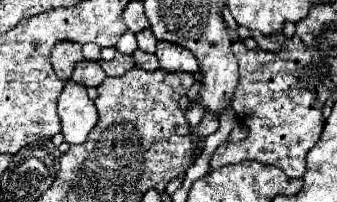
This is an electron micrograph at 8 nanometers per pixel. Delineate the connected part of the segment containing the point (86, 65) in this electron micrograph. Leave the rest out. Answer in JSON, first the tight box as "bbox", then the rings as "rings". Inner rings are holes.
{"bbox":[71,59,107,87],"rings":[[[83,59],[81,63],[77,63],[77,67],[71,75],[71,81],[81,83],[85,87],[99,87],[105,77],[107,75],[105,75],[105,71],[101,69],[101,65],[97,61],[85,61]]]}

